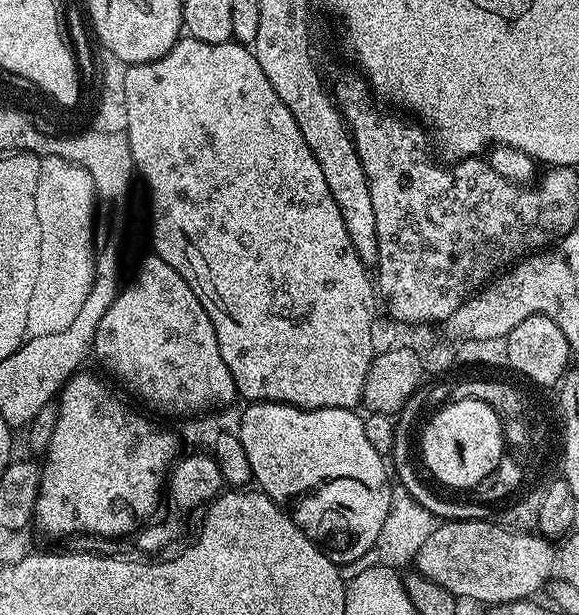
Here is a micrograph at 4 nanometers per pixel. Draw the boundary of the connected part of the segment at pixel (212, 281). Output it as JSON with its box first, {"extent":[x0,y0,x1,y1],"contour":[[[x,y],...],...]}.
{"extent":[123,35,378,409],"contour":[[[185,35],[176,41],[166,55],[158,58],[154,62],[145,64],[130,64],[125,67],[125,86],[123,90],[124,106],[126,114],[126,135],[128,137],[130,154],[135,164],[135,171],[148,176],[149,184],[152,185],[152,195],[156,207],[156,244],[155,255],[169,264],[194,290],[198,302],[206,310],[210,322],[214,322],[214,334],[218,334],[218,350],[222,350],[222,362],[226,362],[226,370],[234,378],[234,386],[241,397],[245,396],[245,401],[255,402],[265,400],[266,402],[278,402],[279,404],[293,404],[296,408],[350,408],[355,409],[363,401],[364,387],[366,386],[366,374],[372,365],[374,349],[372,349],[372,315],[378,308],[378,292],[374,287],[373,277],[370,275],[369,265],[364,263],[364,259],[354,250],[354,242],[350,240],[350,234],[346,230],[346,222],[342,220],[342,210],[338,208],[338,202],[334,202],[334,194],[330,194],[330,186],[326,186],[326,177],[322,174],[322,166],[318,166],[318,158],[306,146],[306,138],[302,138],[302,130],[298,130],[298,122],[294,122],[294,114],[274,94],[274,86],[270,86],[270,78],[262,74],[262,66],[258,66],[258,58],[252,53],[251,47],[247,44],[237,44],[232,40],[227,40],[221,44],[211,44],[210,42],[198,42],[193,36]]]}

